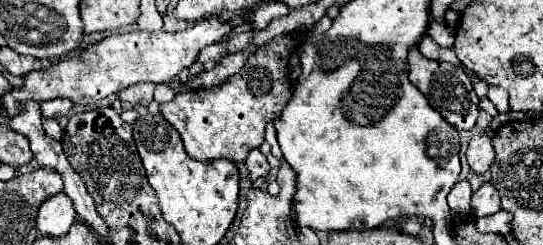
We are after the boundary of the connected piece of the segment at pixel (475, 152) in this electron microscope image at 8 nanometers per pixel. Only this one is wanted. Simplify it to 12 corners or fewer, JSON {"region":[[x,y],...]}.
{"region":[[492,134],[472,136],[466,160],[472,172],[482,174],[492,166]]}

